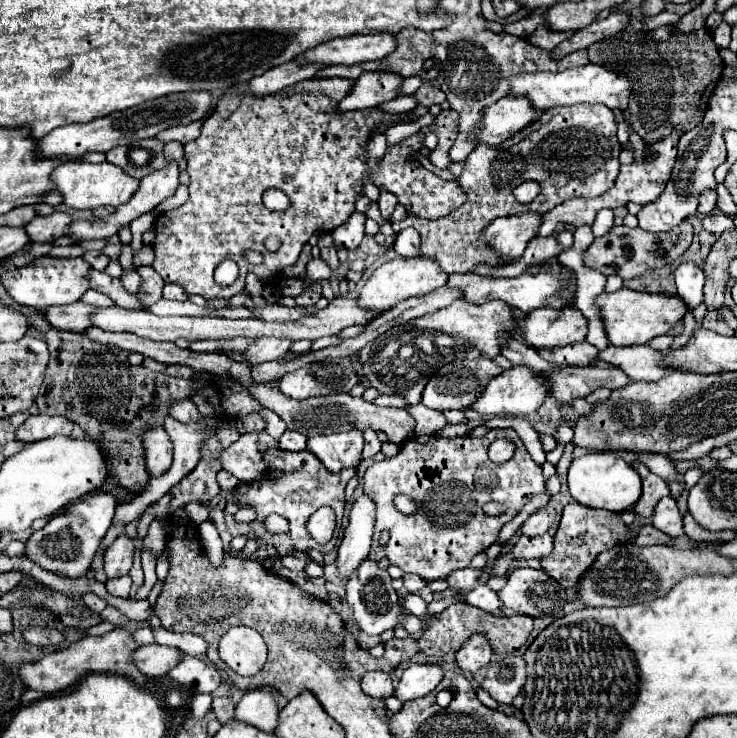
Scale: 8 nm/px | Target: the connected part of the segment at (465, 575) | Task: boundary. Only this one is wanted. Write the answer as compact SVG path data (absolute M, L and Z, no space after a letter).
M457 569L447 577L447 583L451 589L459 589L459 591L471 591L475 587L475 583L481 581L481 571L477 569Z

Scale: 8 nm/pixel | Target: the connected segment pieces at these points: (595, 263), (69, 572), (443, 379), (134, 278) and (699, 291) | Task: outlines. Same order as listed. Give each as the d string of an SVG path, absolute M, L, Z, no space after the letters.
M681 221L681 225L673 227L667 233L649 233L643 231L641 227L631 229L627 225L621 225L621 227L613 227L609 233L593 241L593 245L585 251L585 263L607 277L619 275L621 279L635 279L647 273L647 269L651 267L655 267L657 271L677 261L691 245L691 239L693 239L693 225L689 221Z
M107 493L87 495L85 499L73 503L71 507L67 507L67 511L53 517L43 529L35 531L27 539L27 557L31 561L35 561L39 567L43 567L45 571L61 573L71 579L85 577L89 571L91 559L93 559L95 551L99 549L101 539L105 537L105 533L111 525L115 505L117 505L115 497L107 495Z
M477 357L477 359L457 359L453 363L443 365L439 369L439 373L429 379L429 383L425 385L421 403L425 407L429 407L429 409L439 409L439 411L443 411L443 409L459 409L459 411L463 411L463 409L471 407L477 401L477 397L481 397L481 393L485 391L487 383L493 377L501 375L503 371L505 371L503 367L499 367L495 361L485 359L485 357Z
M137 271L123 273L123 275L121 275L121 281L123 281L123 287L125 287L129 293L139 293L139 289L141 289L141 275L139 275Z
M681 263L675 269L675 283L677 283L677 295L687 301L687 307L693 309L703 301L703 285L705 285L705 275L703 269L693 263Z

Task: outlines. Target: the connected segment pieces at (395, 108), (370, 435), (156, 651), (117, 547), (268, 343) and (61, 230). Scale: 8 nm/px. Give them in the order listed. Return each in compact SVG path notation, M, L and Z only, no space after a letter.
M401 95L389 103L383 103L381 109L387 113L407 113L417 107L417 99L413 95Z
M367 429L365 431L365 459L375 457L379 451L381 451L381 441L377 439L377 433Z
M147 645L147 647L139 647L137 653L133 653L133 657L135 657L141 673L145 673L149 677L163 677L175 665L181 663L183 653L177 647Z
M121 533L113 541L113 545L109 545L109 549L105 551L107 577L127 575L131 565L133 565L133 553L135 553L135 541L127 533Z
M261 337L257 339L247 351L245 351L245 357L247 357L247 365L249 367L255 367L259 363L265 363L265 361L275 361L275 359L281 359L289 347L291 347L291 339L279 339L279 337Z
M55 211L49 217L33 217L25 229L27 229L31 241L53 243L55 239L59 239L63 235L69 235L69 225L71 223L73 223L73 219L71 219L69 213Z

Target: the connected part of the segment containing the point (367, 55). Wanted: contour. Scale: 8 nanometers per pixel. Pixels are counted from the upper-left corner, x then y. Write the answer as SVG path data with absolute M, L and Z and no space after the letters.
M389 33L349 35L337 41L329 41L325 45L317 45L317 49L309 49L297 59L321 65L353 65L361 61L381 59L385 57L385 53L393 53L395 47L397 47L395 35Z

